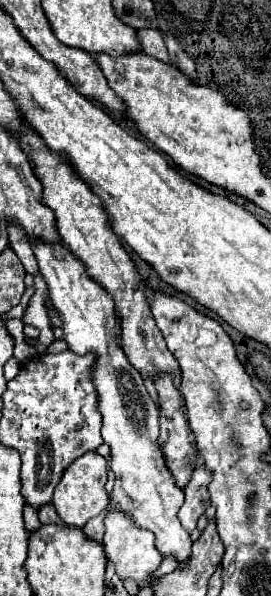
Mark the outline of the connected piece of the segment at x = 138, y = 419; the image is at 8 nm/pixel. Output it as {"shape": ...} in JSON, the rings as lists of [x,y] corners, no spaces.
{"shape":[[[35,241],[31,245],[39,263],[39,271],[49,287],[53,309],[63,323],[61,329],[69,351],[73,351],[75,355],[95,355],[95,361],[91,365],[91,383],[95,383],[97,409],[103,417],[103,441],[111,447],[115,487],[105,511],[90,519],[83,531],[87,537],[101,543],[105,532],[105,513],[115,507],[127,513],[131,521],[135,521],[135,525],[139,525],[141,529],[153,531],[157,549],[163,555],[177,555],[181,567],[191,555],[189,533],[181,527],[177,517],[177,511],[183,505],[183,491],[177,487],[175,477],[167,469],[163,453],[157,447],[157,407],[145,389],[141,373],[127,365],[127,357],[123,357],[123,349],[117,345],[113,301],[95,281],[91,281],[91,277],[87,277],[83,265],[67,247],[63,247],[63,243],[59,245]]]}

